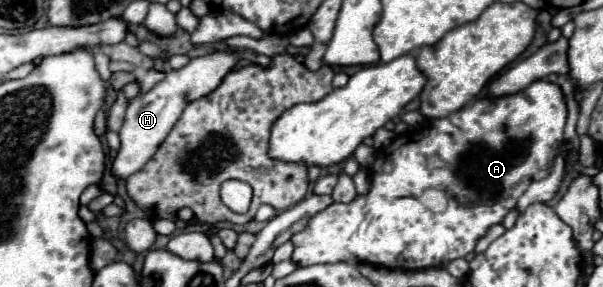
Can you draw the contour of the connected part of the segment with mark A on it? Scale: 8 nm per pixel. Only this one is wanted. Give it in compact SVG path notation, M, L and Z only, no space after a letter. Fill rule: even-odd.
M536 80L518 94L496 100L476 100L446 118L432 120L422 132L396 138L376 152L376 160L370 168L372 188L366 196L356 196L350 204L334 202L324 214L316 214L302 232L292 236L292 260L298 266L322 262L358 264L364 260L384 268L402 270L402 266L406 266L410 270L422 270L430 266L442 268L456 258L464 258L472 252L478 238L482 238L490 226L500 224L516 206L516 200L532 178L536 178L540 170L542 176L550 172L556 152L564 142L566 116L568 106L562 88L548 80ZM428 188L438 188L448 194L448 208L444 212L434 214L422 206L420 196Z

